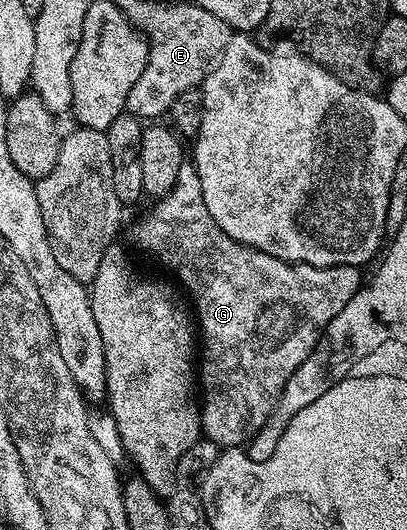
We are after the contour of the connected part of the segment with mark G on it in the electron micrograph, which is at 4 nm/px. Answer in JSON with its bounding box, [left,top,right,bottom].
[131,162,365,450]

